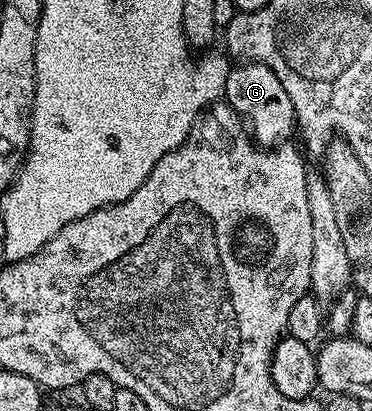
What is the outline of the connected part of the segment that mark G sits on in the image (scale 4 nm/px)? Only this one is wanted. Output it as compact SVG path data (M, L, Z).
M236 63L226 75L223 100L242 118L253 142L260 147L275 147L285 144L297 128L294 103L286 95L286 87L278 83L278 75L269 65L259 63Z

